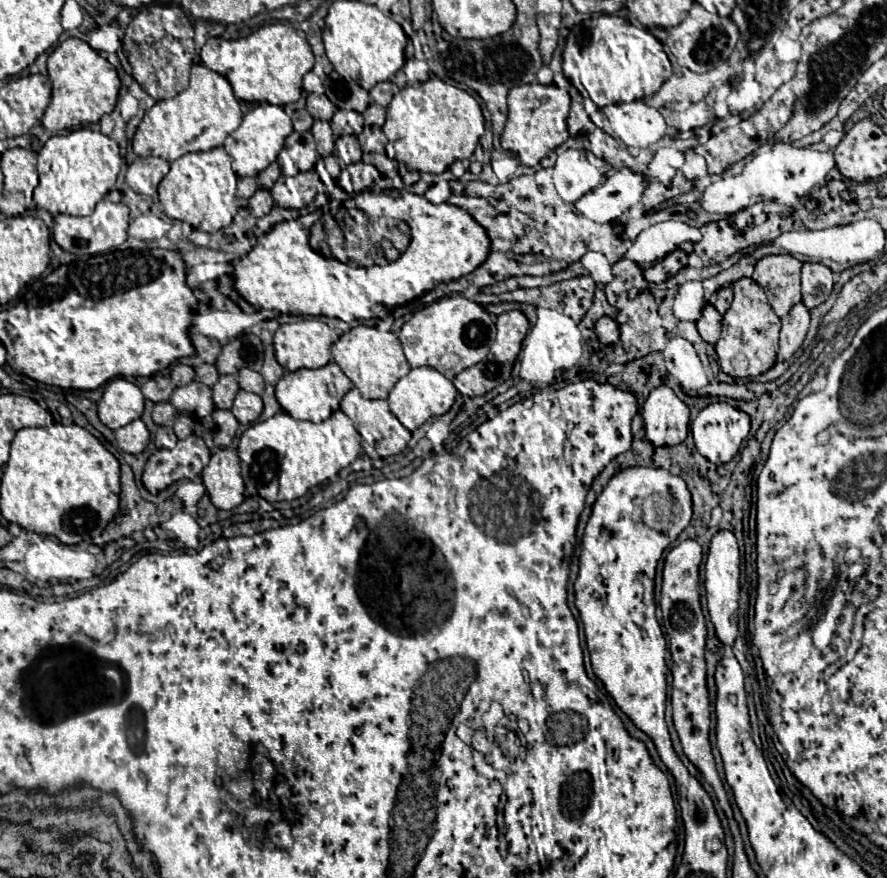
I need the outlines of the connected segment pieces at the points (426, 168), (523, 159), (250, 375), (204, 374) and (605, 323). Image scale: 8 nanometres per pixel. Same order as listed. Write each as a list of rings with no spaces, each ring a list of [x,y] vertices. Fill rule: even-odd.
[[[429,78],[427,82],[423,82],[419,86],[407,86],[393,96],[391,104],[387,106],[387,122],[383,124],[383,132],[388,140],[385,151],[390,159],[403,162],[405,166],[409,166],[417,172],[441,174],[455,160],[471,158],[479,138],[485,132],[483,124],[485,124],[485,120],[481,114],[481,106],[477,104],[477,100],[471,94],[467,94],[461,88],[449,86],[439,78]]]
[[[523,84],[509,92],[509,118],[501,136],[501,146],[511,152],[523,166],[537,166],[551,150],[561,146],[569,138],[569,94],[567,90],[541,84]]]
[[[243,368],[239,372],[239,386],[245,390],[245,392],[253,392],[253,394],[261,394],[265,390],[265,380],[259,372],[255,370],[249,370],[249,368]]]
[[[201,364],[195,368],[195,374],[197,374],[197,380],[207,384],[207,386],[213,386],[219,378],[219,372],[215,368],[215,364]]]
[[[607,316],[599,318],[597,324],[595,324],[595,334],[597,334],[601,344],[609,346],[609,344],[619,342],[619,326],[617,326],[617,322],[613,318],[607,318]]]

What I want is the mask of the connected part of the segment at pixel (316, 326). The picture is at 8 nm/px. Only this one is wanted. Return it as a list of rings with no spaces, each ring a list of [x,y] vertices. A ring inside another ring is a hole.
[[[321,320],[281,324],[275,332],[277,362],[295,372],[299,368],[321,368],[331,362],[331,344],[339,334]]]

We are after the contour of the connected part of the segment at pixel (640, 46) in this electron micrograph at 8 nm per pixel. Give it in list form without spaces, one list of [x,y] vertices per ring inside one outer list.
[[[597,14],[581,22],[579,26],[571,28],[562,54],[562,69],[564,75],[580,93],[581,86],[584,87],[587,96],[599,108],[615,102],[633,102],[645,96],[653,96],[661,88],[661,84],[673,74],[671,62],[663,52],[662,43],[645,28],[637,28],[629,20],[613,14]]]

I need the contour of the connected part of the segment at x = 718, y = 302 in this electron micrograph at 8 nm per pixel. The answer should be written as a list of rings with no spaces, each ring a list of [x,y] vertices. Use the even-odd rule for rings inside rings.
[[[721,288],[713,298],[713,306],[717,308],[717,312],[725,314],[727,308],[731,306],[731,300],[733,300],[733,290],[731,288]]]

